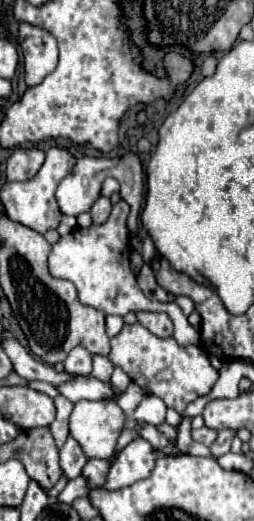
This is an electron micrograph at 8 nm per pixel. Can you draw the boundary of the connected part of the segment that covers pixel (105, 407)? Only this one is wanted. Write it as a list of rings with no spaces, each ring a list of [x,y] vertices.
[[[112,401],[74,403],[70,415],[70,435],[80,443],[88,459],[110,459],[124,429],[124,411]]]

